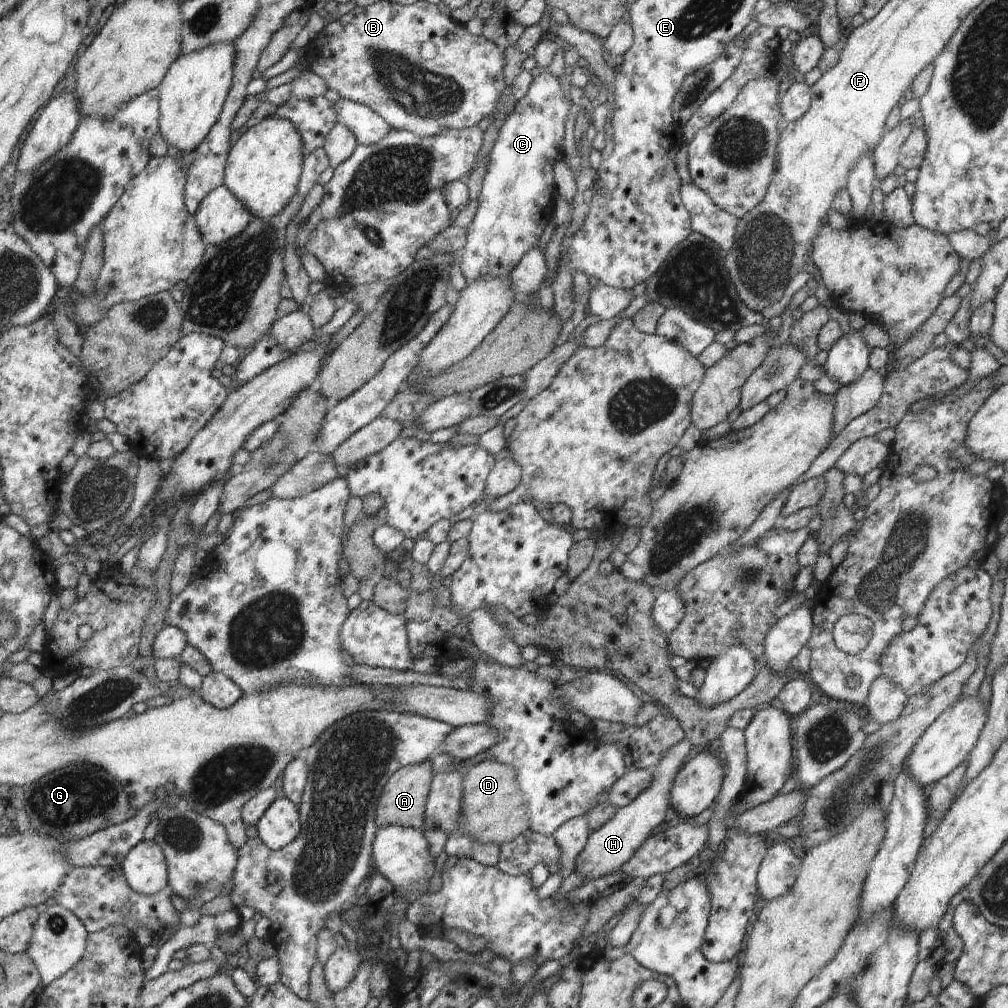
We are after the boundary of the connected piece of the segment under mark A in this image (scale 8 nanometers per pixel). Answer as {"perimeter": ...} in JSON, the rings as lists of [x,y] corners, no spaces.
{"perimeter":[[[430,760],[417,765],[408,765],[399,768],[392,774],[383,788],[383,793],[376,807],[375,823],[377,828],[381,829],[385,826],[398,825],[401,827],[421,829],[432,779],[433,772]]]}

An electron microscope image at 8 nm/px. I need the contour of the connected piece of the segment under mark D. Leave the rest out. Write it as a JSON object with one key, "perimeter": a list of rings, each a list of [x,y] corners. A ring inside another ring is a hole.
{"perimeter":[[[485,758],[475,764],[463,776],[461,826],[467,835],[483,843],[502,843],[513,841],[529,829],[529,812],[527,811],[523,790],[517,781],[514,767],[497,760]]]}

